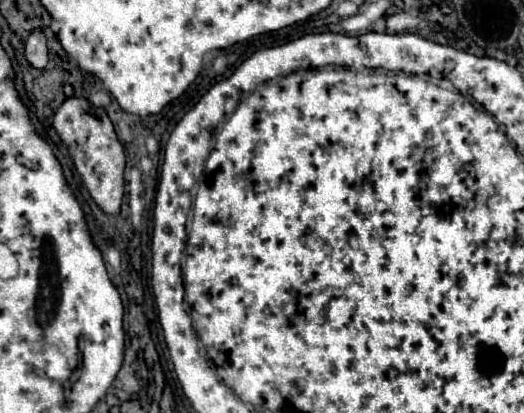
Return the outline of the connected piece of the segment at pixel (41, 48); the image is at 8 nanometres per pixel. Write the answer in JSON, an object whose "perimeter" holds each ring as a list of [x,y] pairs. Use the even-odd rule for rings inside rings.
{"perimeter":[[[36,30],[36,32],[32,32],[28,36],[24,54],[26,54],[26,60],[32,64],[32,68],[38,68],[38,70],[46,68],[46,64],[48,64],[48,48],[46,48],[46,36],[40,30]]]}

